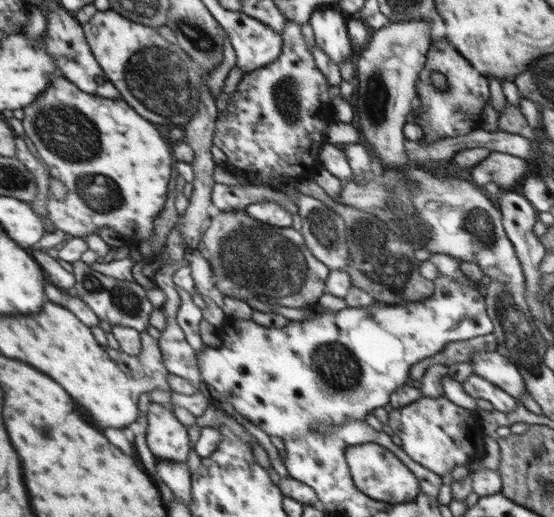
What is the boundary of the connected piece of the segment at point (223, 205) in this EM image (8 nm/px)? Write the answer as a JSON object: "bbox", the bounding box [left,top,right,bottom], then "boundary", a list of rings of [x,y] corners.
{"bbox":[211,181,299,215],"boundary":[[[249,181],[237,186],[215,183],[211,192],[211,203],[218,212],[245,211],[250,204],[268,200],[282,205],[292,215],[299,212],[292,197],[274,186],[253,184]]]}

